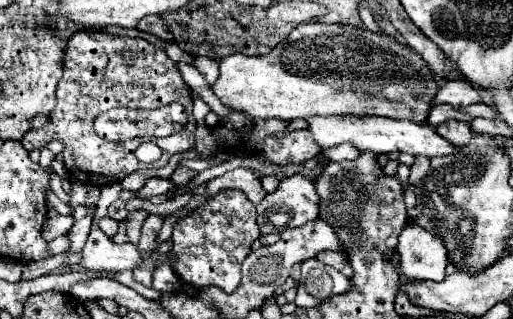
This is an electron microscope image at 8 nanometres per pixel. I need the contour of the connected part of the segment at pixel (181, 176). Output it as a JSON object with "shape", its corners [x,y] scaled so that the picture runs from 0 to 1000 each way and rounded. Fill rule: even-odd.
{"shape":[[[365,524],[345,527],[337,549],[329,558],[339,580],[363,580],[384,549],[384,539]]]}

